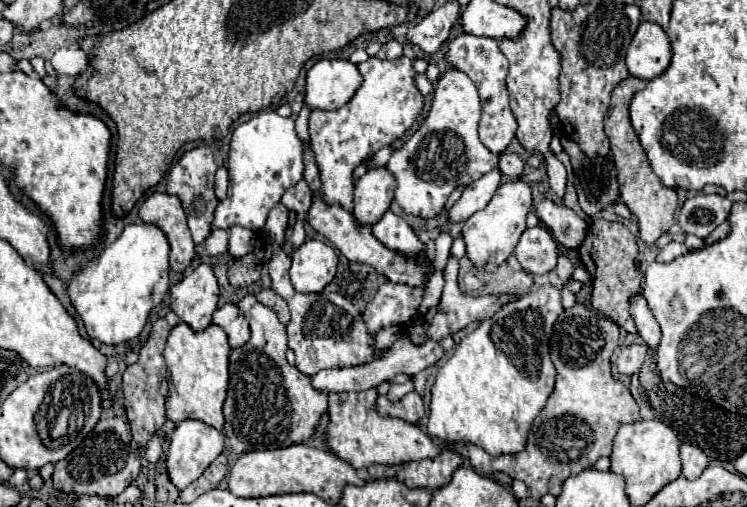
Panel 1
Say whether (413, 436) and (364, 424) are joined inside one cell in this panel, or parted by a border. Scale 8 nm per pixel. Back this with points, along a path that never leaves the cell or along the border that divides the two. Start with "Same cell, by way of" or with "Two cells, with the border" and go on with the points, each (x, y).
Same cell, by way of (407, 440)

